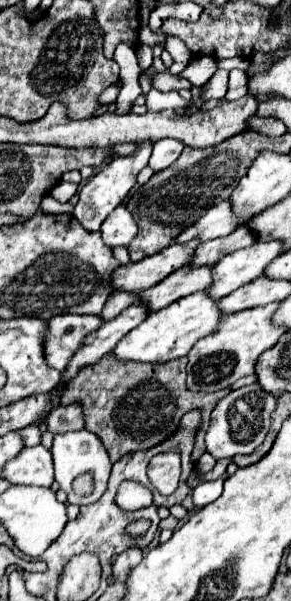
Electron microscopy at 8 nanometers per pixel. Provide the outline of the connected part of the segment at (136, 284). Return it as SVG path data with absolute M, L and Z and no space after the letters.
M190 241L184 245L170 245L162 249L160 253L150 255L138 263L120 265L112 275L114 289L128 291L128 293L140 293L148 287L158 285L162 279L166 279L176 269L188 265L196 247L198 247L198 241Z

